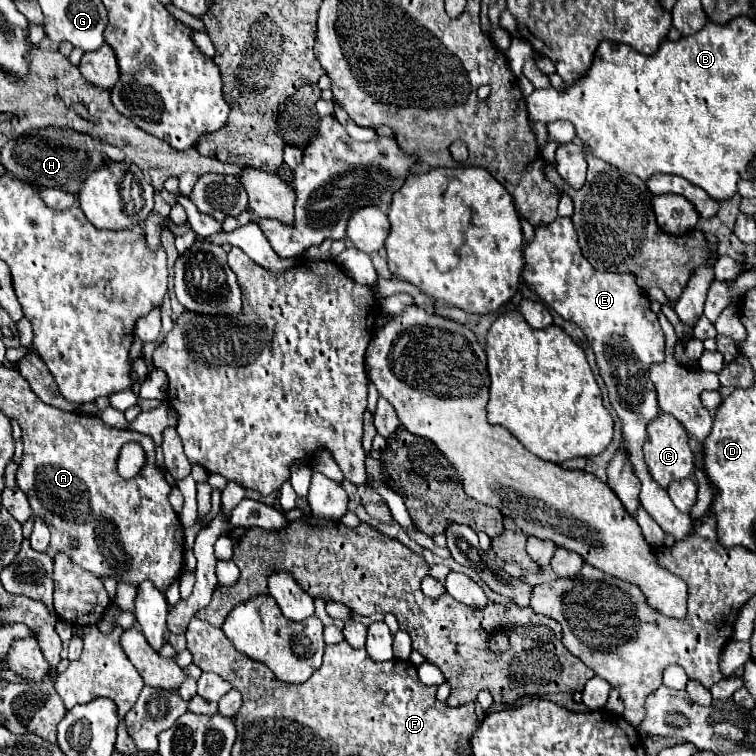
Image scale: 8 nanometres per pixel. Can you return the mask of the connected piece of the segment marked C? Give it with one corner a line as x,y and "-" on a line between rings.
660,412
658,418
654,418
650,424
648,424
648,430
646,430
648,438
644,442
644,460
650,468
650,474
652,478
662,486
662,488
668,488
668,484
672,480
684,480
690,476
692,468
694,468
694,454
688,446
688,432
684,430
684,426
670,414
664,414

